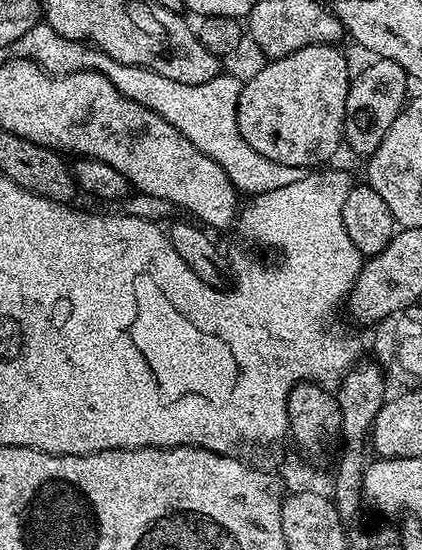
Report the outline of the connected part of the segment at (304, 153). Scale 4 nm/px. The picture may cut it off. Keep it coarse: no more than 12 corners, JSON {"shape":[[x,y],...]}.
{"shape":[[336,44],[243,81],[238,130],[316,170],[342,147],[348,60]]}

